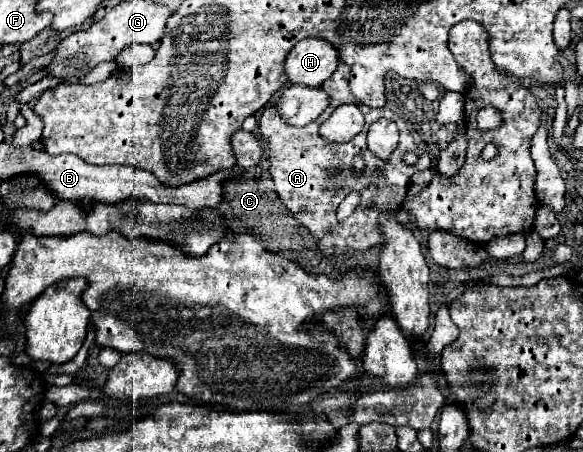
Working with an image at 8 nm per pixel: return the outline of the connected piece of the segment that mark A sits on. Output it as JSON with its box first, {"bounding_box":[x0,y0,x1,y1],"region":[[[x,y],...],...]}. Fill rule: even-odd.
{"bounding_box":[258,61,432,257],"region":[[[340,61],[338,69],[334,71],[334,75],[324,83],[324,89],[330,91],[330,105],[328,109],[310,125],[306,127],[292,127],[277,115],[277,108],[275,105],[269,105],[264,109],[260,123],[258,123],[258,133],[264,141],[264,145],[270,151],[270,171],[272,171],[272,181],[276,185],[276,191],[282,199],[282,203],[290,209],[290,213],[294,213],[300,223],[316,237],[316,245],[322,251],[324,257],[334,257],[334,255],[342,255],[348,249],[350,251],[366,251],[372,247],[382,247],[382,231],[380,231],[380,223],[378,223],[378,211],[398,211],[402,207],[402,201],[406,197],[408,191],[408,181],[414,173],[430,169],[432,167],[432,159],[428,153],[420,151],[418,145],[414,143],[408,125],[388,107],[382,109],[370,109],[360,105],[360,111],[364,113],[366,125],[364,129],[352,139],[352,143],[344,143],[344,145],[332,145],[320,139],[318,135],[318,127],[332,115],[332,111],[344,103],[356,103],[354,95],[348,89],[348,65],[344,61]],[[378,119],[390,119],[398,125],[400,129],[400,151],[394,151],[390,163],[376,159],[368,149],[366,149],[366,133],[368,127],[378,121]],[[404,153],[416,153],[418,161],[416,165],[406,165],[404,171],[404,161],[402,155]],[[356,155],[362,155],[366,159],[366,171],[362,177],[354,177],[354,173],[350,171],[350,163]],[[374,171],[380,171],[380,177],[372,177]],[[358,191],[364,199],[360,199],[360,205],[356,207],[356,211],[344,219],[338,221],[336,219],[336,209],[342,203],[342,199],[352,193]],[[370,191],[370,199],[368,197]]]}

